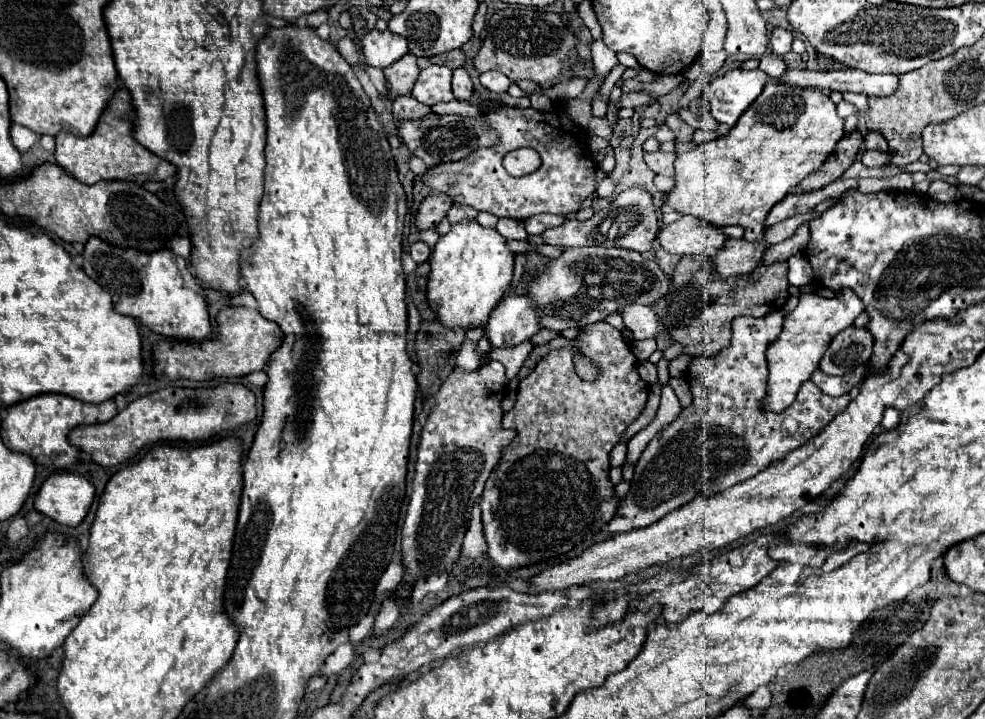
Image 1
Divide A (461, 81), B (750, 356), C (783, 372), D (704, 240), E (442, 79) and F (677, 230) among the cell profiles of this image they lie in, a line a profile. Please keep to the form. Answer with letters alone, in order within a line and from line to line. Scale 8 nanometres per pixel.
A
B
C
D F
E

